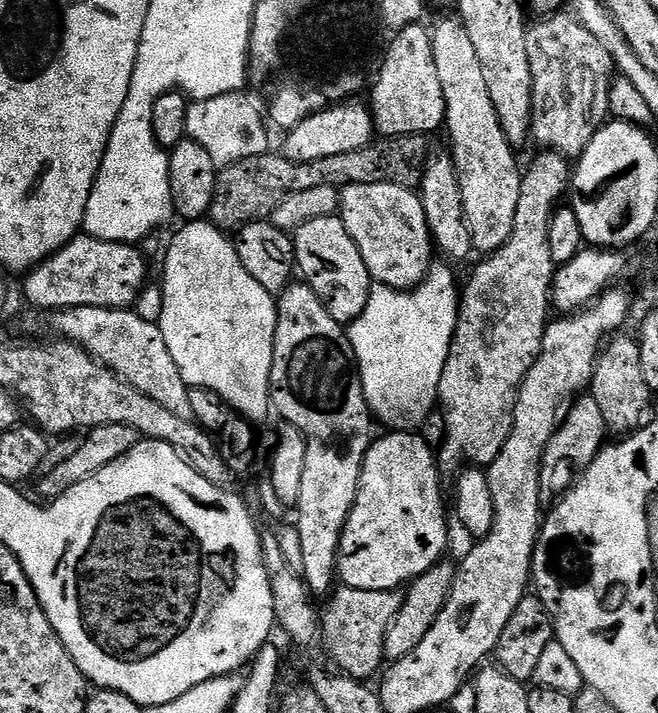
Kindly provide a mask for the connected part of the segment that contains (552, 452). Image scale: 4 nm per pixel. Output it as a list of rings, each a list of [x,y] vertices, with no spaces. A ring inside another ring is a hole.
[[[591,394],[581,395],[571,401],[562,423],[557,427],[554,438],[546,446],[544,461],[540,467],[540,490],[541,493],[552,495],[552,498],[559,498],[576,483],[577,479],[584,475],[584,472],[594,462],[594,458],[605,447],[606,429],[602,418],[602,406],[594,402]]]

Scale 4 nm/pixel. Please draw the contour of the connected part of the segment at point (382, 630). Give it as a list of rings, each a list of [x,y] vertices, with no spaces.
[[[340,586],[327,597],[327,600],[328,605],[319,613],[320,630],[322,644],[328,647],[328,652],[336,663],[333,665],[345,676],[365,682],[371,681],[371,676],[376,671],[381,671],[380,664],[385,663],[386,630],[390,622],[394,622],[402,606],[403,595],[399,591],[358,590]]]

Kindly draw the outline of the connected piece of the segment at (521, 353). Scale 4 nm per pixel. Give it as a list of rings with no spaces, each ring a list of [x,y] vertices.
[[[547,150],[537,151],[537,156],[533,158],[532,165],[526,168],[526,171],[520,178],[520,189],[518,190],[518,211],[514,214],[514,230],[510,234],[510,238],[503,244],[497,252],[489,253],[483,257],[484,260],[472,272],[472,277],[468,280],[468,286],[464,286],[460,297],[460,313],[458,314],[458,322],[454,330],[454,338],[450,346],[450,354],[446,358],[446,370],[442,370],[442,382],[438,386],[438,408],[444,411],[444,445],[438,448],[438,464],[441,469],[456,468],[463,469],[465,466],[487,466],[494,462],[494,458],[498,458],[498,454],[502,454],[502,446],[506,446],[506,438],[510,438],[510,430],[514,426],[514,406],[516,405],[516,395],[522,386],[522,382],[526,378],[526,374],[530,370],[530,366],[534,366],[534,362],[538,358],[538,354],[542,350],[542,338],[544,331],[547,330],[550,323],[550,301],[552,298],[552,280],[558,269],[558,265],[554,262],[554,254],[550,254],[550,222],[552,215],[556,213],[556,209],[561,207],[560,200],[569,195],[570,185],[572,182],[573,165],[570,163],[569,157],[561,155],[560,152],[549,152]]]

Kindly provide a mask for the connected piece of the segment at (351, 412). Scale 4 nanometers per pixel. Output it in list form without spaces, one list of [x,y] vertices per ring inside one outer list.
[[[293,282],[279,293],[276,301],[276,333],[274,334],[274,358],[270,382],[270,404],[280,411],[280,420],[286,424],[298,426],[298,430],[306,438],[306,466],[302,473],[302,494],[298,494],[298,502],[294,505],[296,520],[294,527],[302,534],[302,566],[299,571],[305,584],[313,593],[328,594],[337,583],[336,559],[342,530],[346,518],[354,506],[354,498],[360,481],[360,467],[374,439],[372,424],[374,417],[368,411],[368,403],[364,397],[364,387],[360,377],[360,366],[356,363],[356,355],[352,343],[348,340],[345,329],[330,314],[326,314],[326,306],[314,294],[309,284]]]

